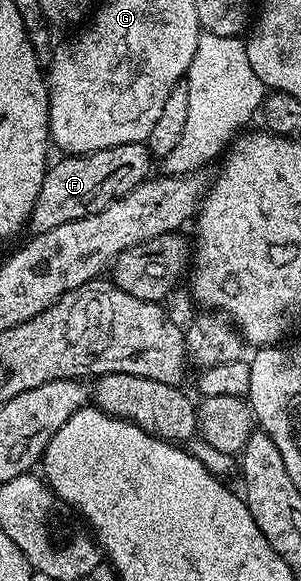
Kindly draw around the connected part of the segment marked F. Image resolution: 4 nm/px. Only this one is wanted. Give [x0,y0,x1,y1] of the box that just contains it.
[26,142,153,235]

